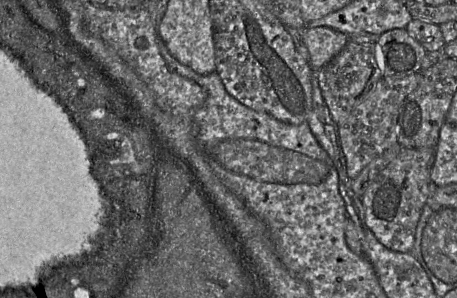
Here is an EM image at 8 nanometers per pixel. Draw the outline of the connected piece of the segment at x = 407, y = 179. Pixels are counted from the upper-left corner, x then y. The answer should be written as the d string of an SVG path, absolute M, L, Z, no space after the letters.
M402 148L369 184L361 197L365 209L365 222L377 240L386 248L400 252L411 252L422 209L437 187L430 178L436 148Z

